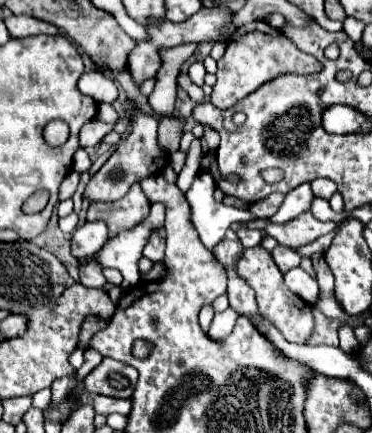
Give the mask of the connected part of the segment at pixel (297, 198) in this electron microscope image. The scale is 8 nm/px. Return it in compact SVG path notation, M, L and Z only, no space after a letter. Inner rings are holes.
M311 183L299 185L297 189L293 189L293 191L287 193L287 197L285 197L283 205L279 207L279 211L273 217L269 217L267 221L269 223L285 223L285 221L291 221L293 217L297 217L297 215L301 215L303 211L309 209L313 197L315 195L311 191Z

